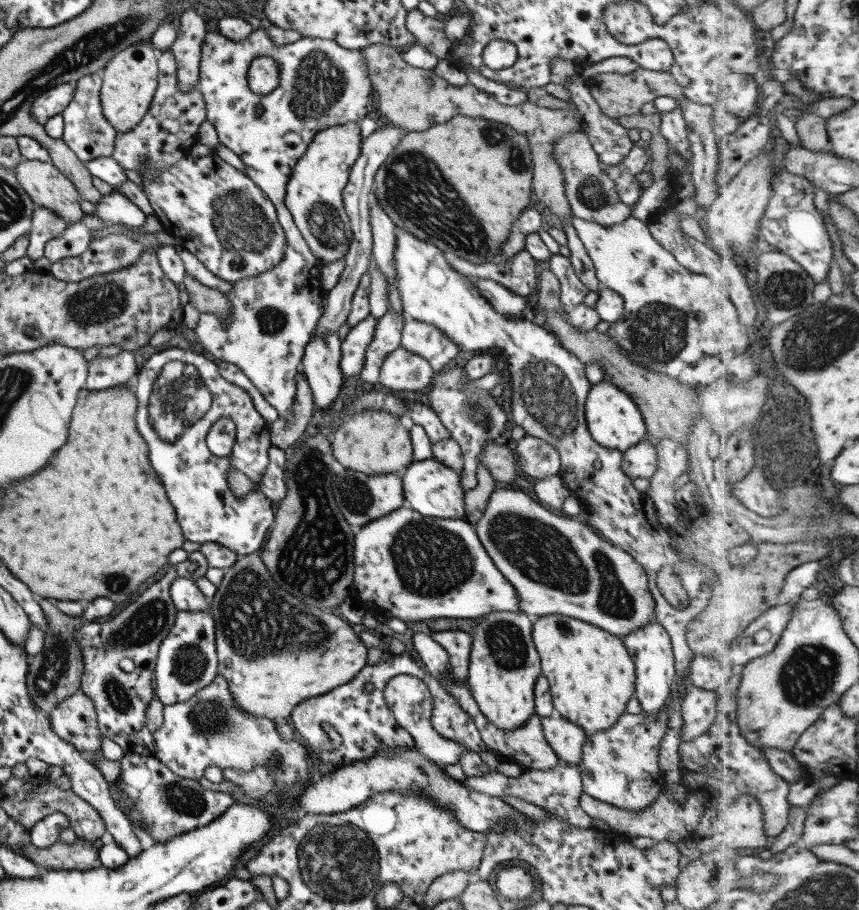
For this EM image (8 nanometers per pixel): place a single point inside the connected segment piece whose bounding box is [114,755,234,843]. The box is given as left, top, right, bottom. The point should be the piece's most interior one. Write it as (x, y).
(168, 805)

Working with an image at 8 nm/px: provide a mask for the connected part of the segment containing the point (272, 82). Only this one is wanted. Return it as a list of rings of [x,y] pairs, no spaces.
[[[255,56],[245,74],[249,90],[257,95],[265,95],[279,84],[279,66],[269,56]]]

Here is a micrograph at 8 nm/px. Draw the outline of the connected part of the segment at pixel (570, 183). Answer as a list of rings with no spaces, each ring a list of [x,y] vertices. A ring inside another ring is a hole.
[[[577,124],[573,131],[569,131],[567,135],[559,137],[559,141],[553,143],[553,158],[563,172],[564,192],[572,217],[610,228],[630,216],[631,207],[618,200],[613,181],[603,171],[603,166],[597,159],[597,153],[591,147],[584,131],[581,130],[581,124]]]

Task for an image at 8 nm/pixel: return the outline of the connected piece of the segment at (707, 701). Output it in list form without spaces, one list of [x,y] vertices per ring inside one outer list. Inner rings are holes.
[[[691,686],[687,688],[680,705],[683,731],[682,742],[695,740],[708,731],[715,722],[716,693]]]

